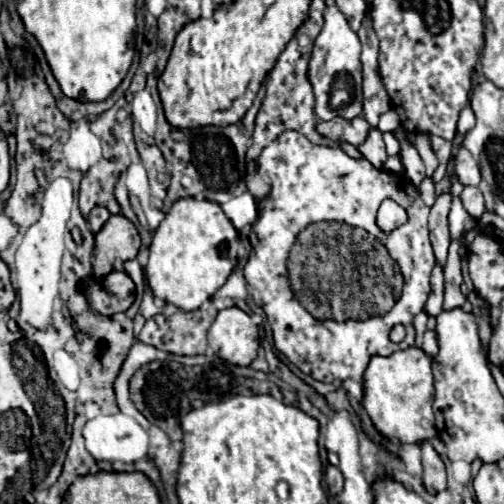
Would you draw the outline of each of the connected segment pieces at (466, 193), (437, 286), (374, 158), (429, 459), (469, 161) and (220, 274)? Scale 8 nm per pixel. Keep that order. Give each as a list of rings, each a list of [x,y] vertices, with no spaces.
[[[465,187],[463,189],[463,205],[467,209],[467,213],[471,217],[481,217],[481,213],[485,211],[485,205],[483,205],[483,195],[477,187]]]
[[[435,265],[433,275],[431,275],[431,295],[425,303],[425,313],[429,317],[435,317],[443,311],[443,271],[439,265]]]
[[[371,129],[369,131],[369,137],[363,145],[359,145],[359,153],[377,169],[383,167],[385,159],[387,159],[387,153],[385,153],[385,143],[383,143],[383,137],[381,137],[381,131],[379,129]]]
[[[429,441],[421,443],[421,451],[423,451],[423,481],[425,481],[425,489],[435,495],[443,489],[447,489],[447,475],[445,475],[445,465],[441,461],[441,457],[435,453],[435,449],[431,447]]]
[[[463,147],[457,153],[457,177],[463,185],[479,185],[479,181],[481,181],[481,171],[479,171],[477,159]]]
[[[183,197],[173,203],[161,225],[157,227],[153,241],[149,245],[149,261],[145,265],[145,281],[153,295],[165,303],[173,303],[183,311],[195,311],[203,301],[213,297],[213,293],[227,281],[229,273],[237,263],[237,231],[227,221],[219,203],[199,201],[193,197]]]

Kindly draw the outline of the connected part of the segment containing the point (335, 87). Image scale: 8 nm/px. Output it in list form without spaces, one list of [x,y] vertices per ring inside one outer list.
[[[335,7],[325,9],[325,25],[315,39],[315,47],[311,53],[309,65],[309,81],[315,93],[315,113],[321,121],[329,121],[333,117],[353,119],[361,115],[363,93],[361,93],[361,43],[357,33],[349,27],[345,15]]]

